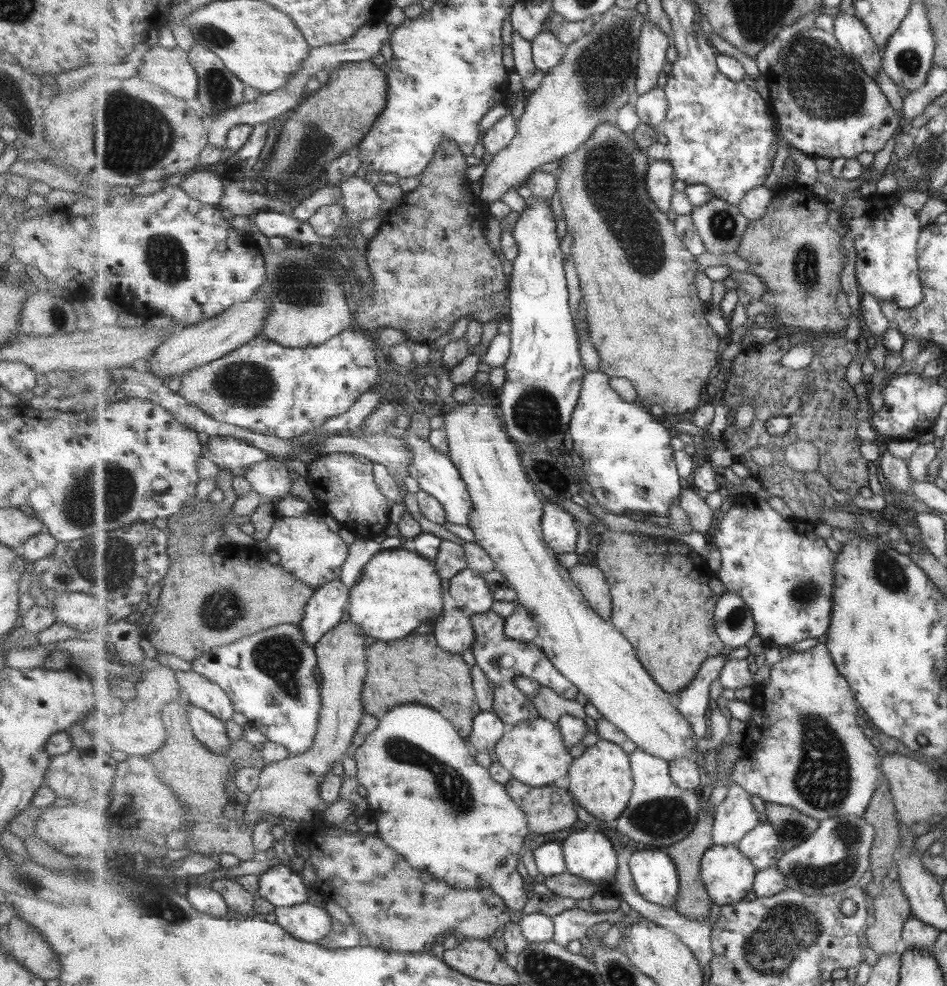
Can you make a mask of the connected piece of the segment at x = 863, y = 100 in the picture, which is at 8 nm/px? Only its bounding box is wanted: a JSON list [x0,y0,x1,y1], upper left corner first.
[766,26,899,159]

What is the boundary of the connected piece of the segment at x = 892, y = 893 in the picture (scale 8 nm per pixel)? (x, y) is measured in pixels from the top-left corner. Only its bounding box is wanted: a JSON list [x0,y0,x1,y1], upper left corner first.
[864,880,911,957]

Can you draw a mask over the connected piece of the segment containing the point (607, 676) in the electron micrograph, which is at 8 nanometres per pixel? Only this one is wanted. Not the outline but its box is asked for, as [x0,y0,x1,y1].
[443,398,703,763]

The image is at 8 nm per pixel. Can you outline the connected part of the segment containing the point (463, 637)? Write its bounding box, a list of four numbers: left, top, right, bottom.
[435,607,476,654]

